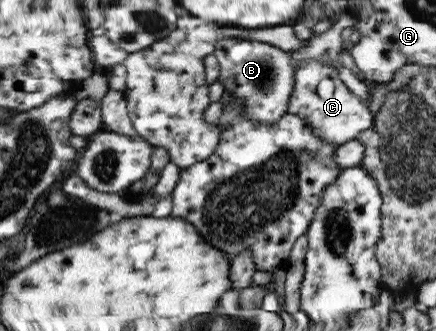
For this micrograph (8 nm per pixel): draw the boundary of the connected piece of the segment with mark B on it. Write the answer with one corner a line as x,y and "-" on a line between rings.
233,37
217,40
212,54
219,66
218,83
223,85
225,93
230,95
232,100
243,99
240,115
244,118
239,117
239,120
253,119
261,123
275,123
287,112
289,96
294,86
294,71
296,70
296,61
289,52
265,42

